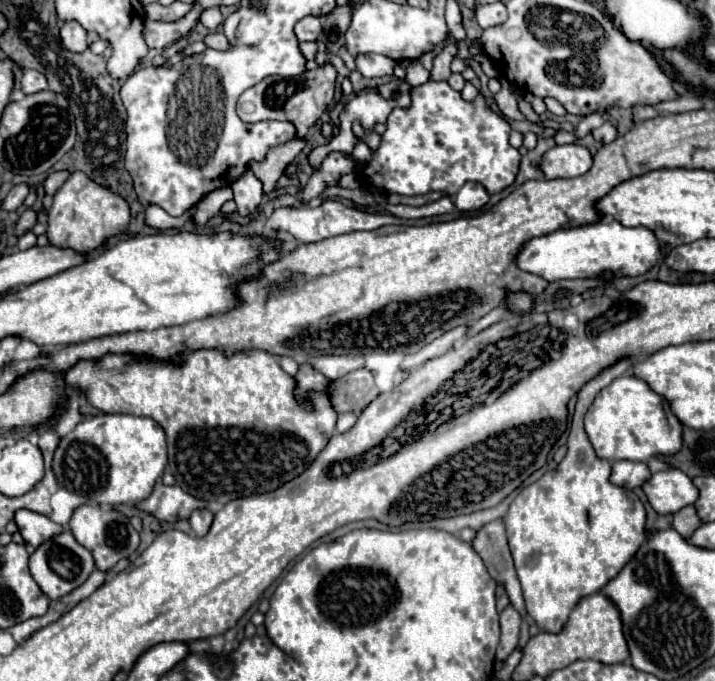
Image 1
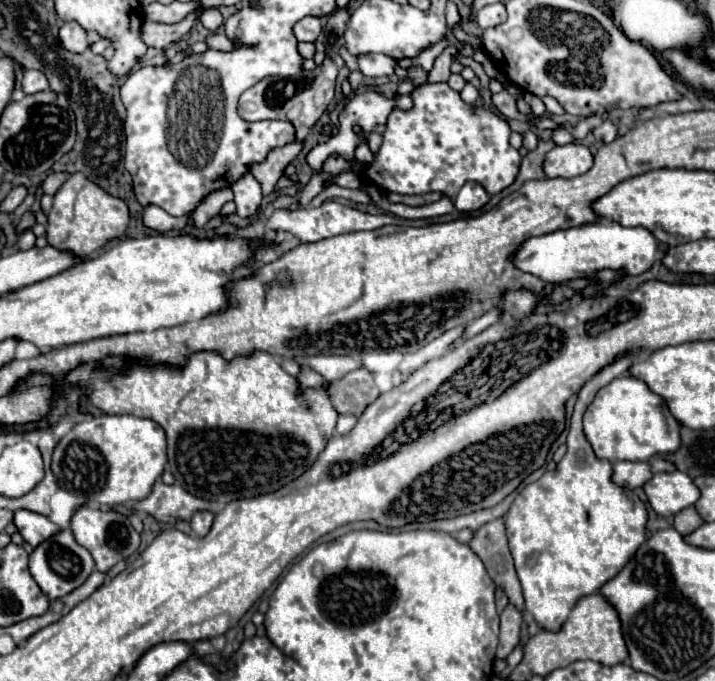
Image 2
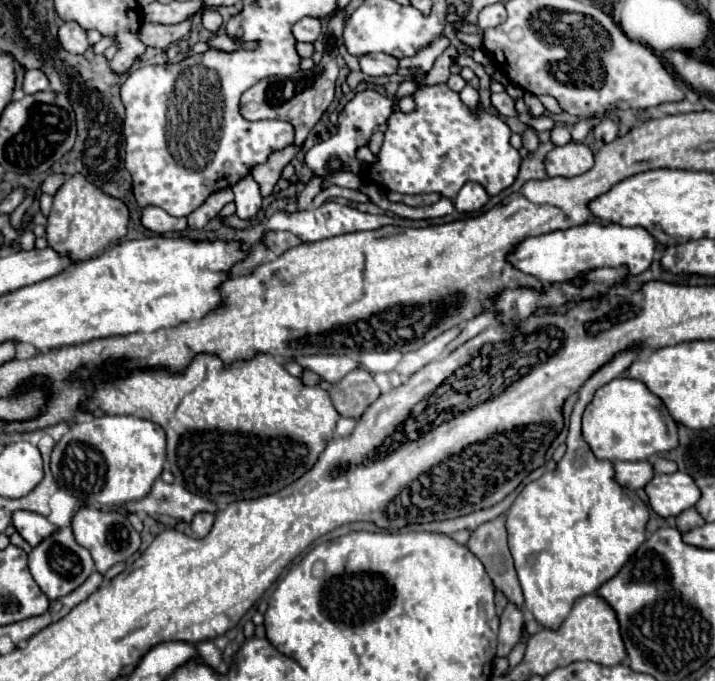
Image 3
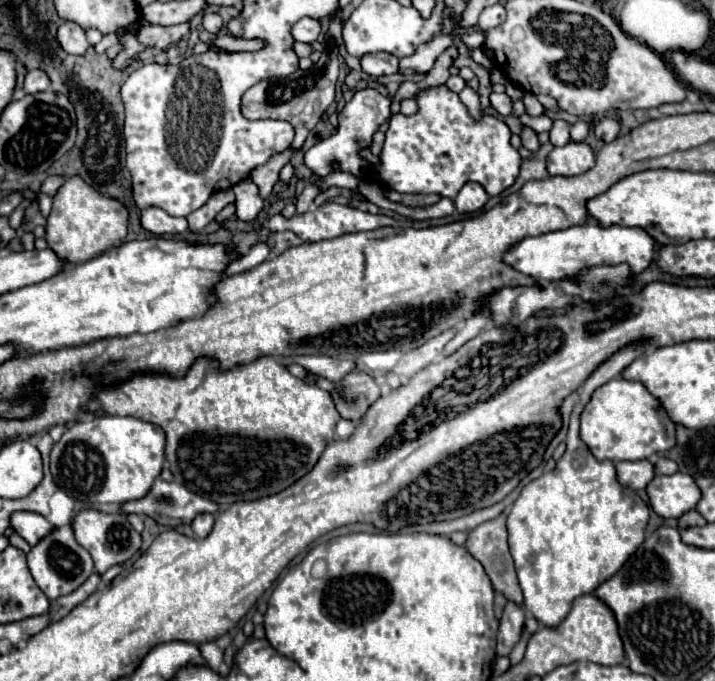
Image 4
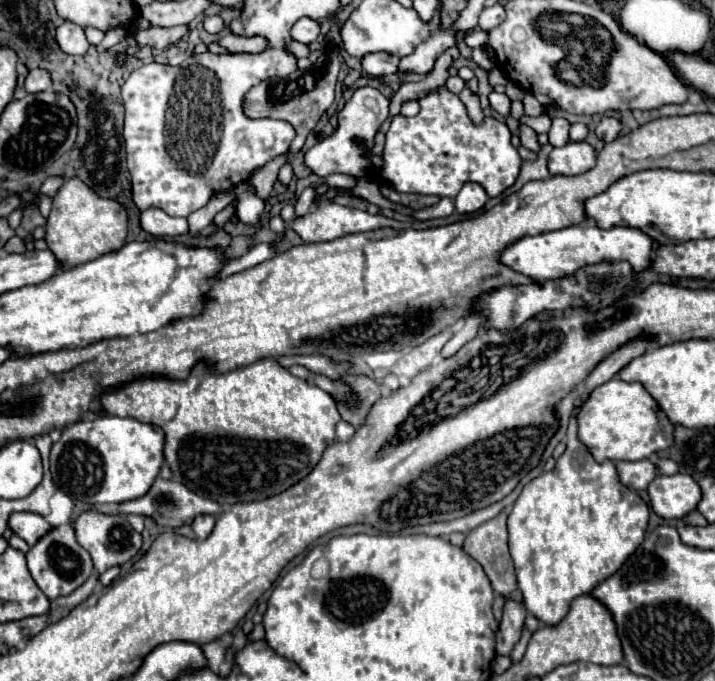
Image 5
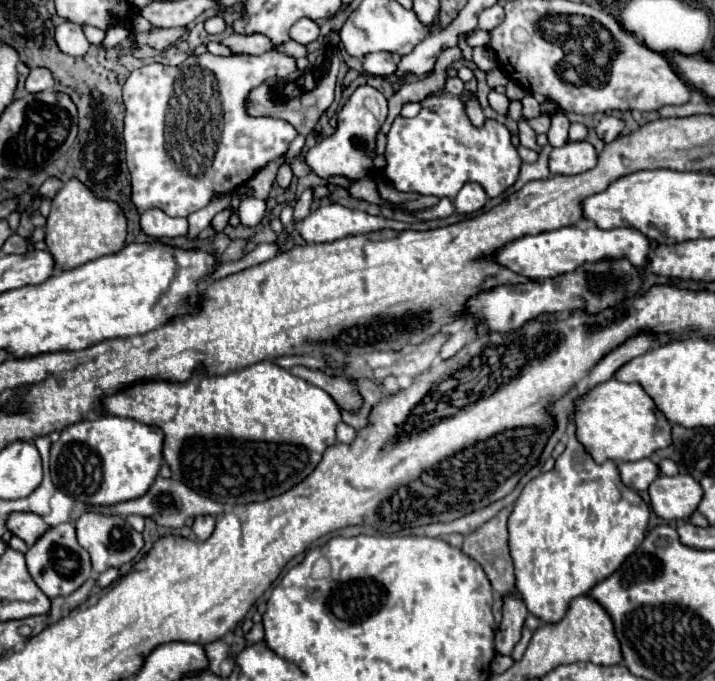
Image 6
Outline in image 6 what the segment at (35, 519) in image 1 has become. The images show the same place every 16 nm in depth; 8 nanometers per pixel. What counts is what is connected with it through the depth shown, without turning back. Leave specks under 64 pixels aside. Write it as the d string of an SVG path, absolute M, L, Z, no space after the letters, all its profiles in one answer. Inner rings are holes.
M14 512L8 518L8 530L20 536L28 546L32 546L48 528L50 526L44 522L44 518L32 512Z

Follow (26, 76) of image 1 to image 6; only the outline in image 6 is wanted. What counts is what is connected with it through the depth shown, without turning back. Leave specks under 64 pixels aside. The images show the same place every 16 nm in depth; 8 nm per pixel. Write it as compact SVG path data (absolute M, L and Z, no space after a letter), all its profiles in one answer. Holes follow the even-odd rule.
M34 68L30 70L26 78L26 90L28 92L42 92L52 88L52 74L46 68Z

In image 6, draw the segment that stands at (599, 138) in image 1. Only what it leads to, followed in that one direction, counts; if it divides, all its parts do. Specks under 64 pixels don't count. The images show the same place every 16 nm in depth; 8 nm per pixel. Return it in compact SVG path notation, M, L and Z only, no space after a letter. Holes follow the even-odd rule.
M602 116L600 124L596 126L596 134L598 138L602 138L604 142L612 142L624 128L624 122L616 116Z

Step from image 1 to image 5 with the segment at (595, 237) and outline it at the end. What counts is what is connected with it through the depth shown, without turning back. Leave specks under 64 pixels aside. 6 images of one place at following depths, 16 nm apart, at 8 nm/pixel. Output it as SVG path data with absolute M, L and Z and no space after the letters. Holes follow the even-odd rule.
M586 219L570 228L562 228L562 230L538 234L538 236L526 236L526 238L510 244L502 252L500 260L506 266L510 266L512 270L522 272L538 282L570 276L572 272L576 272L576 268L584 268L584 264L602 264L602 262L616 264L620 260L632 264L634 272L642 272L652 262L652 244L654 244L654 240L638 228L612 226L612 228L604 230L593 220Z

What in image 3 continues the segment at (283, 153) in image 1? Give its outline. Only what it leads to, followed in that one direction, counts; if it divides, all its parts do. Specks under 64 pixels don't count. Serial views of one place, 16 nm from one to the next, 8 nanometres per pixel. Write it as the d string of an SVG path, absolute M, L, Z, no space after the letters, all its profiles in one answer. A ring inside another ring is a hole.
M288 144L288 148L282 148L280 152L272 152L272 156L268 156L268 160L264 164L256 164L256 168L252 168L252 176L254 180L260 184L262 196L270 196L276 182L280 180L280 174L284 170L284 166L302 150L302 146L296 144Z

